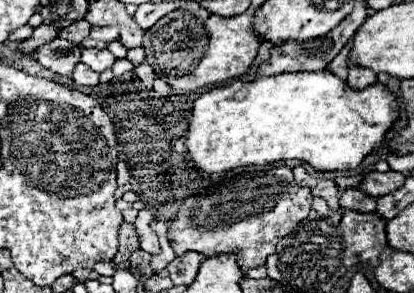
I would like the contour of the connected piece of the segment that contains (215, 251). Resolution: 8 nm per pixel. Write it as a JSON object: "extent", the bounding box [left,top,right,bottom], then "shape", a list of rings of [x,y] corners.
{"extent":[167,165,313,269],"shape":[[[273,165],[273,167],[263,167],[263,169],[243,167],[243,169],[221,175],[203,193],[185,197],[177,217],[169,225],[167,239],[177,257],[185,255],[187,251],[195,251],[205,257],[233,253],[239,257],[237,265],[241,269],[259,267],[259,265],[265,265],[265,259],[275,251],[275,245],[283,237],[287,237],[303,219],[307,219],[307,215],[311,211],[311,201],[313,201],[311,191],[307,187],[299,187],[295,183],[293,171],[287,165]]]}

